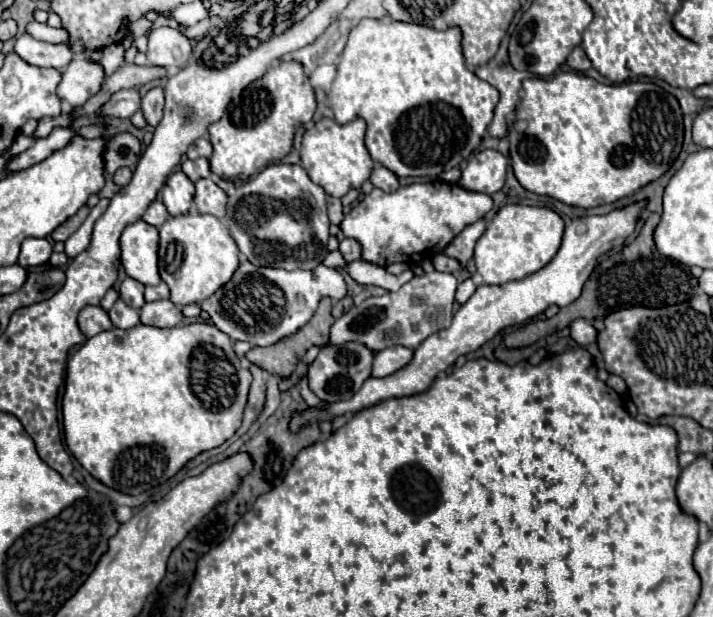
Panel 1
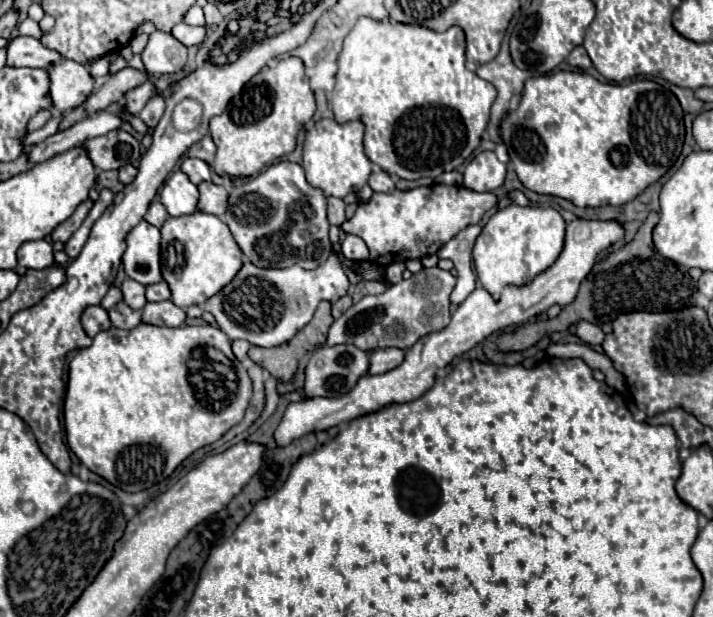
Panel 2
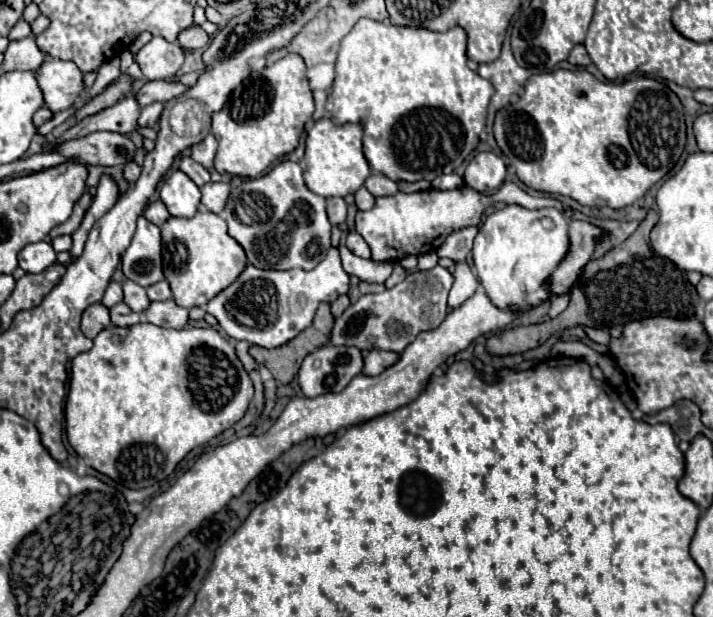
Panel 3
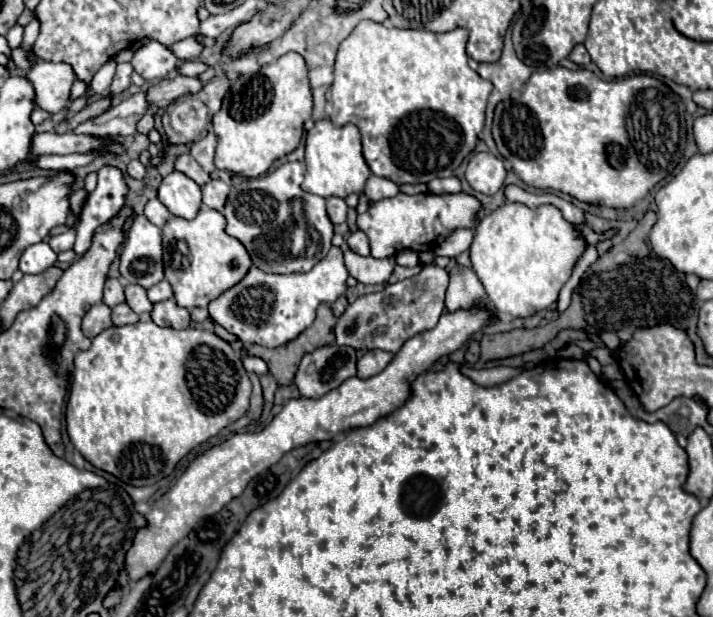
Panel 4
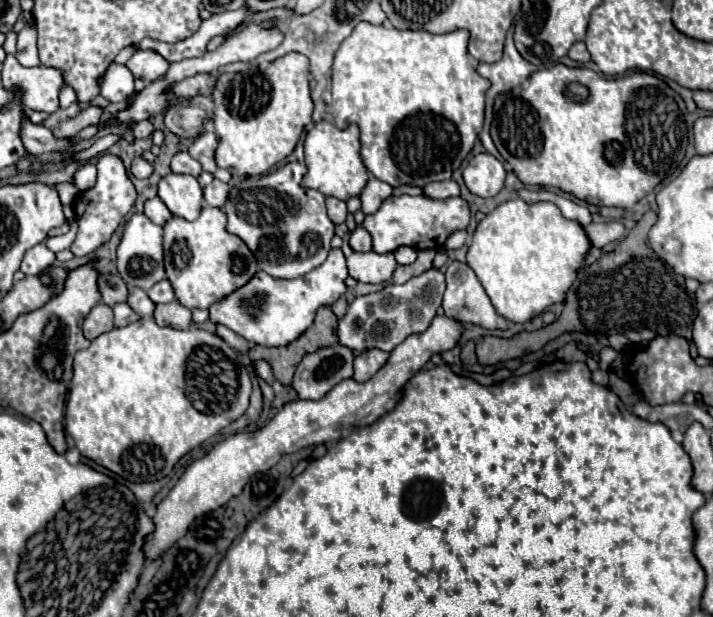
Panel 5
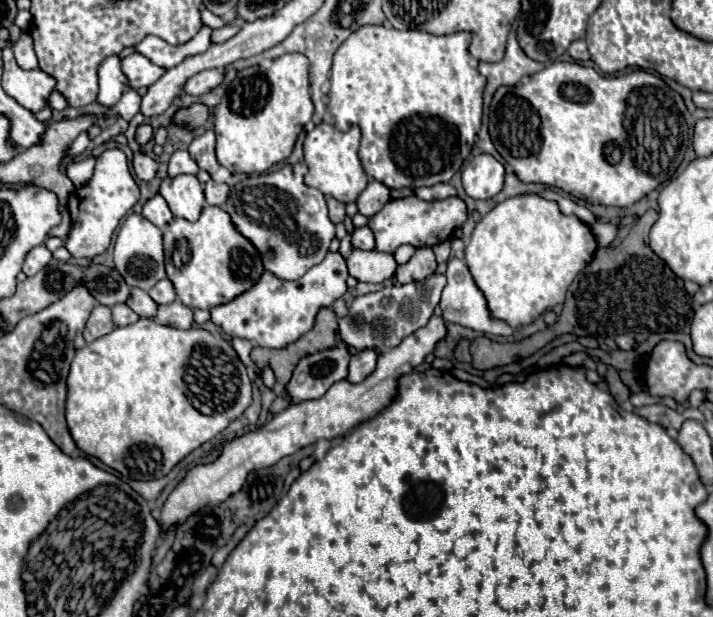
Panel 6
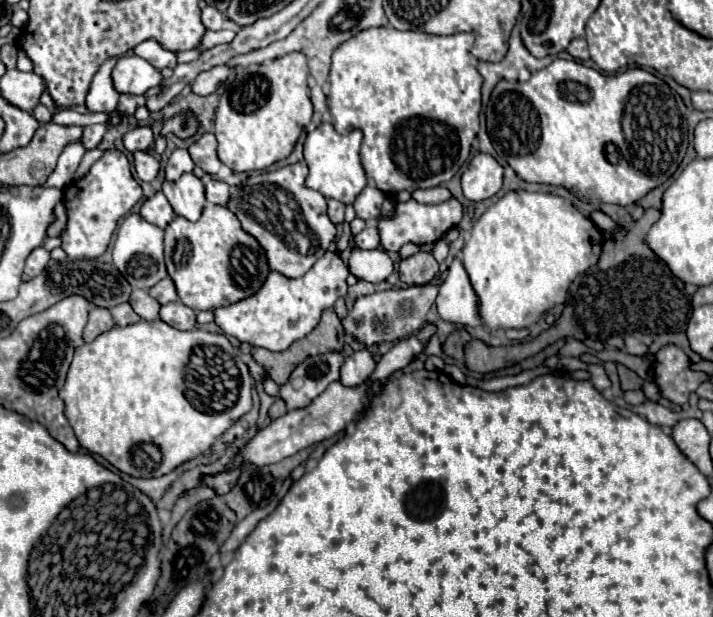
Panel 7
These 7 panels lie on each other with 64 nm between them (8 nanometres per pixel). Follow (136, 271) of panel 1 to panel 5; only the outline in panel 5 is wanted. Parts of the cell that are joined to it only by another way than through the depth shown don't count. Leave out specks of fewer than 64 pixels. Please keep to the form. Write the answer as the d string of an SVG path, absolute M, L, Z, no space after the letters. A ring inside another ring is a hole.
M134 214L124 228L122 242L118 246L118 274L130 286L150 290L156 282L164 280L164 260L162 260L162 228L150 222L144 214Z

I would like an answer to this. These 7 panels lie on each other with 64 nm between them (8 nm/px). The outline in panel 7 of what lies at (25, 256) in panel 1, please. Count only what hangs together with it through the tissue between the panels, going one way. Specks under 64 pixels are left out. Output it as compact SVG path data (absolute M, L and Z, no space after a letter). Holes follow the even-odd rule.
M42 246L34 248L34 250L30 252L30 256L26 258L24 274L28 274L30 278L36 276L36 274L40 274L40 272L44 270L44 266L48 264L48 260L50 260L50 252L48 252L46 248L42 248Z

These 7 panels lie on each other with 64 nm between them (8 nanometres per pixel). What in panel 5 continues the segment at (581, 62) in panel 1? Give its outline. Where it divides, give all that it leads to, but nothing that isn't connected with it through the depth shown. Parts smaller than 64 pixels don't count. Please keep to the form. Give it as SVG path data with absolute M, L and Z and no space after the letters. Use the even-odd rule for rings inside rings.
M576 42L576 44L570 48L568 56L570 56L574 62L580 62L580 64L588 64L588 62L590 62L590 54L588 54L584 42Z

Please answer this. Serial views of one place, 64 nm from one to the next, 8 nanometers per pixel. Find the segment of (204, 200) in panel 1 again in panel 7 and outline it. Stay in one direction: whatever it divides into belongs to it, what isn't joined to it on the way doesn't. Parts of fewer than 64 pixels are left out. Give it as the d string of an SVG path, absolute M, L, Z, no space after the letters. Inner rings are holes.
M208 180L206 182L206 200L212 202L212 204L220 204L224 206L230 198L230 192L228 192L228 184L226 182L220 182L220 180Z

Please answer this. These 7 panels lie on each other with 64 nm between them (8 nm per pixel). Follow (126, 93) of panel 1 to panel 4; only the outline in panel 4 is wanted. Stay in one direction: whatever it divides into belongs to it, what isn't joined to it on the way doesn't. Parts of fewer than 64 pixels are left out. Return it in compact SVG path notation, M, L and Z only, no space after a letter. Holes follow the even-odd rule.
M186 76L164 78L164 80L148 86L146 100L154 102L158 106L164 106L186 94L194 94L196 90L200 90L200 86L202 86L202 82L198 78L186 78Z

